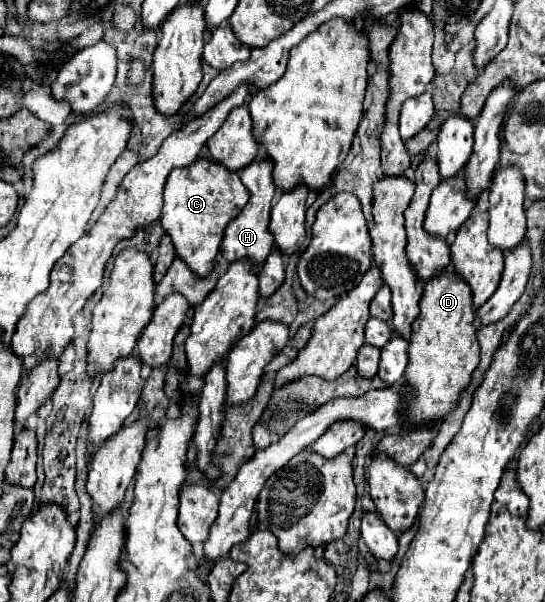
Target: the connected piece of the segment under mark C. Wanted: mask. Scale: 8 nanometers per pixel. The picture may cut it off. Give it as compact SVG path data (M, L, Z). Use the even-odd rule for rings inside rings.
M197 158L187 168L175 168L167 176L161 226L171 236L177 256L181 256L195 274L207 276L213 270L213 260L219 254L227 224L247 202L249 190L243 186L237 172L211 158Z

